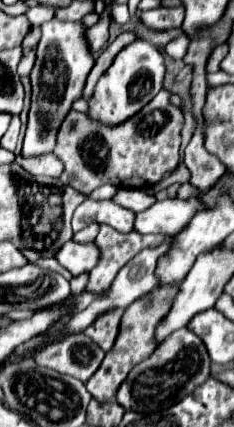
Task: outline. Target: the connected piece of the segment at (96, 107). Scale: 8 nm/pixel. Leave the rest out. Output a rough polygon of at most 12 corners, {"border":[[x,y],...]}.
{"border":[[145,40],[115,56],[87,116],[123,124],[157,96],[163,54]]}

